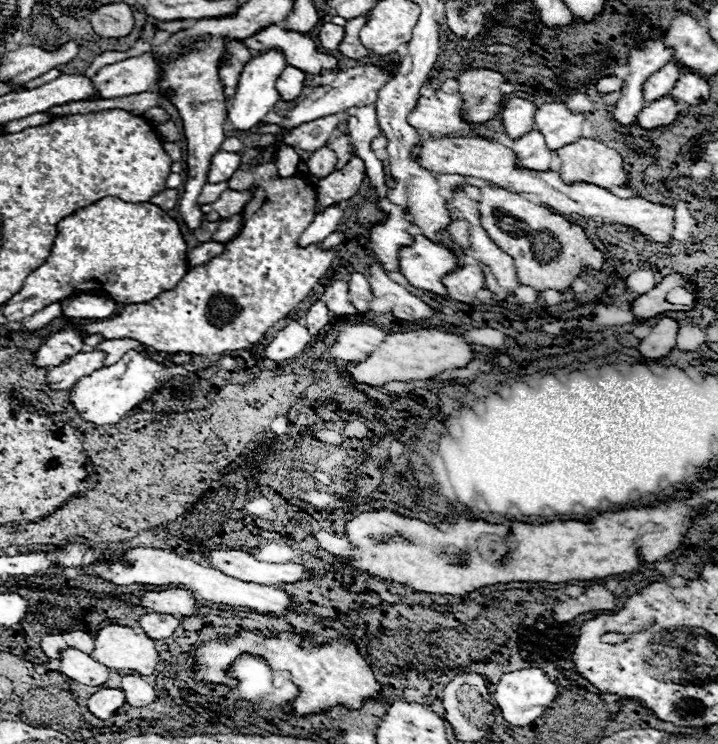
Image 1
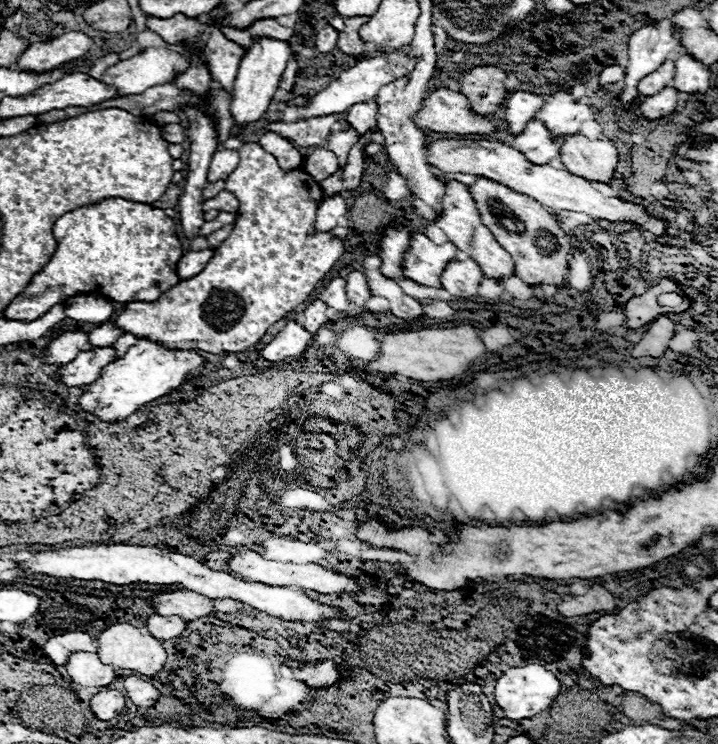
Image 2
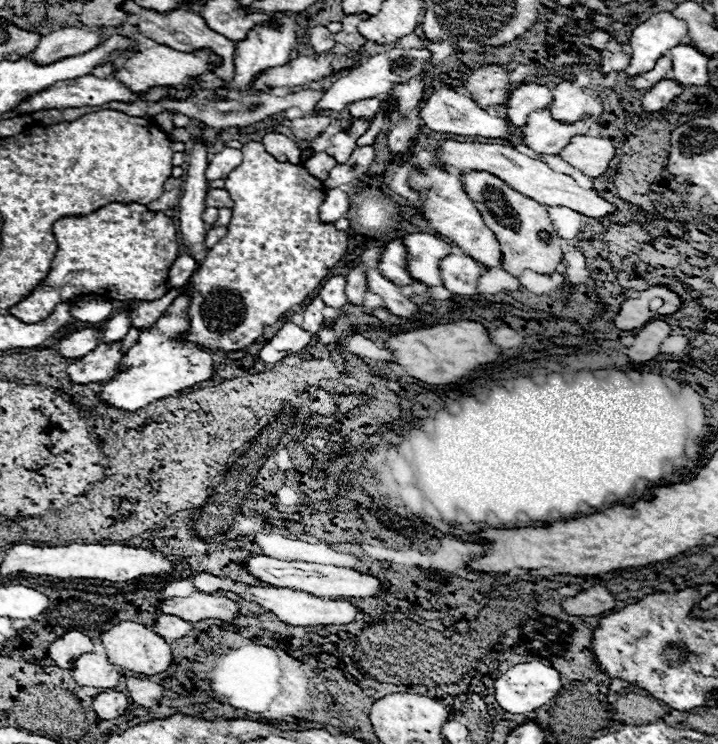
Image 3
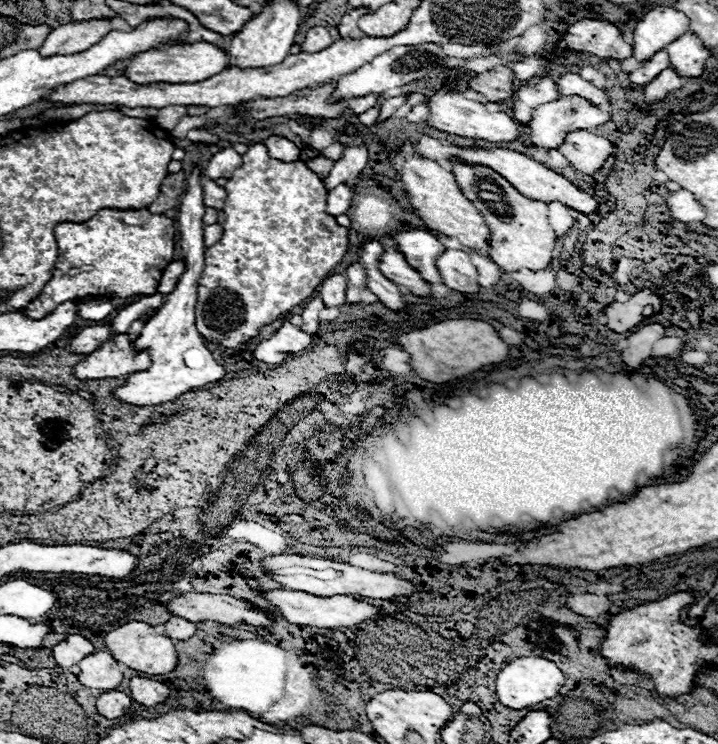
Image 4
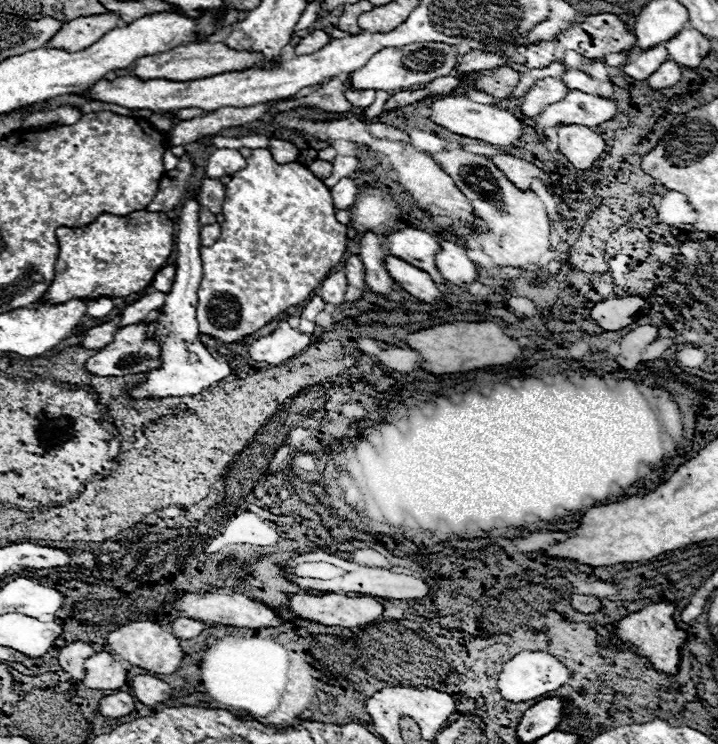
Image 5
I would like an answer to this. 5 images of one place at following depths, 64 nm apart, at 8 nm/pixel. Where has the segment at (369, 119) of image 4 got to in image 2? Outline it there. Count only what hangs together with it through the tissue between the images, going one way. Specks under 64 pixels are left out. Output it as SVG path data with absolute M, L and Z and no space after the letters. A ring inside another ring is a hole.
M350 128L350 130L346 130L346 132L330 134L326 148L338 156L338 164L340 164L340 168L342 168L342 166L346 166L348 152L350 152L350 148L352 148L356 142L358 142L358 132L356 132L354 128Z

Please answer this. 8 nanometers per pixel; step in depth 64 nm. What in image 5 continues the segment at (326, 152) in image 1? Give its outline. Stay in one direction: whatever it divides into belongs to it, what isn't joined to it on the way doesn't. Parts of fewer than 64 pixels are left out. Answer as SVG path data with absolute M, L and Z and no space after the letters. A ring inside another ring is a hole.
M316 160L316 162L312 162L308 168L310 168L310 172L312 172L316 178L320 178L320 180L326 180L326 178L332 174L332 164L330 164L330 162Z

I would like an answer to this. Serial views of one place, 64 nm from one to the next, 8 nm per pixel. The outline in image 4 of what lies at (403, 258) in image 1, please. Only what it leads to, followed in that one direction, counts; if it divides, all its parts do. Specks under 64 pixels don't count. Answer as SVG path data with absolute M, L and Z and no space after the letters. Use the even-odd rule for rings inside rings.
M406 230L394 234L394 244L398 252L404 254L406 262L410 260L410 266L418 272L422 272L422 278L430 284L440 284L442 276L436 268L436 258L446 250L444 244L438 242L436 236L432 236L426 230Z

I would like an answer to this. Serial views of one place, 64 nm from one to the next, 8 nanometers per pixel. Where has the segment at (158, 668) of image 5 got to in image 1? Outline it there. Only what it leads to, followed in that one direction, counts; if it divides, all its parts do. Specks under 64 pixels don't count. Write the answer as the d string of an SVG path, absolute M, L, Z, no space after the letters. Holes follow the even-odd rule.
M110 624L94 638L94 660L114 670L134 670L138 674L154 674L158 666L158 652L152 638L144 632L136 634L130 626Z

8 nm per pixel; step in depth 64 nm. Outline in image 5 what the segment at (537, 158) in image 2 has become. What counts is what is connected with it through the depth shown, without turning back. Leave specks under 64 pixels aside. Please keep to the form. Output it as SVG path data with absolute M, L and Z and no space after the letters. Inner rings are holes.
M570 92L564 100L550 104L534 116L536 132L540 136L546 136L548 128L554 128L558 124L582 124L582 126L598 126L606 120L610 120L616 114L616 100L614 98L600 98L586 92Z

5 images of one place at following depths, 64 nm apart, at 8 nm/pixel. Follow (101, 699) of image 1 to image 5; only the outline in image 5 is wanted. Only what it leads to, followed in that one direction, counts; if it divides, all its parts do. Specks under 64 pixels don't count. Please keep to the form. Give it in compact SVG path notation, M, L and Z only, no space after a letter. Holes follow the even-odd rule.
M116 692L100 700L100 714L108 718L120 718L134 712L134 696L128 692Z

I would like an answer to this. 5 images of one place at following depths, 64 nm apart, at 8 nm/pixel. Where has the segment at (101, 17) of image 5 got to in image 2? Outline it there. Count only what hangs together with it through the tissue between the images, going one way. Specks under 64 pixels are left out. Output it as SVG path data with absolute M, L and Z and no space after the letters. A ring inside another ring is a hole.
M76 30L64 32L46 42L34 42L18 58L16 66L22 70L32 70L32 72L52 70L60 64L66 64L84 56L92 44L94 44L92 38L86 36L84 32L76 32Z

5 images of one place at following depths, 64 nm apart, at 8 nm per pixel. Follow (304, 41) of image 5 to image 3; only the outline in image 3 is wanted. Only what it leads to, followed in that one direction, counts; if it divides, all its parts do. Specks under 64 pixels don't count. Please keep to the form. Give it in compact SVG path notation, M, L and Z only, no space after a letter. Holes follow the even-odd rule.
M316 26L316 28L312 28L310 32L308 32L308 42L310 42L310 46L312 46L312 50L314 52L328 52L330 48L334 48L334 34L332 32L328 32L328 28L326 26Z

